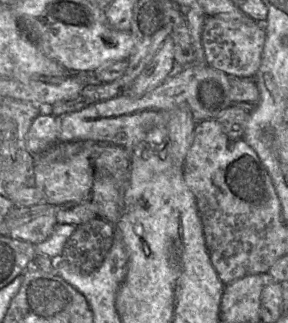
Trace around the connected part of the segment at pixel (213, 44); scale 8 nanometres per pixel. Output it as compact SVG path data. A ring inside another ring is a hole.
M208 16L202 32L202 46L209 66L229 76L253 79L261 64L266 31L260 23L243 23L218 16Z

